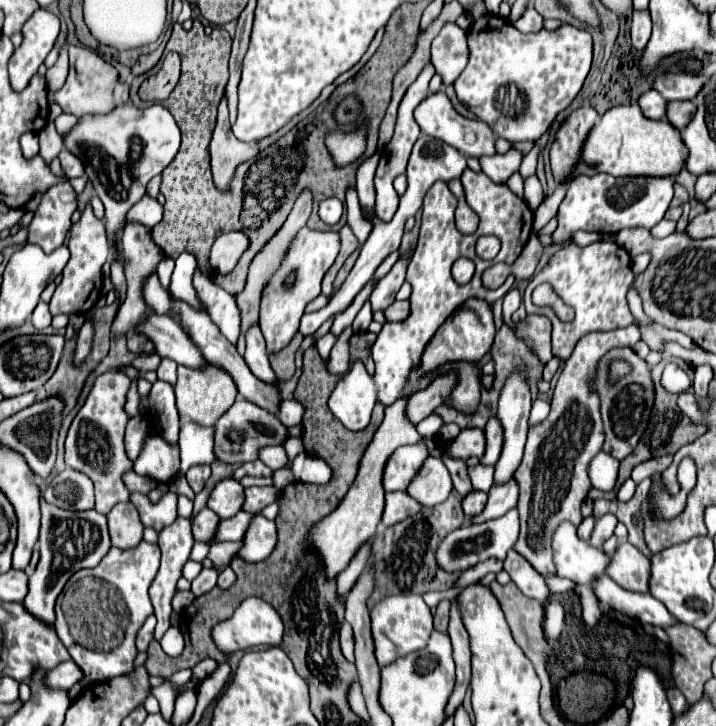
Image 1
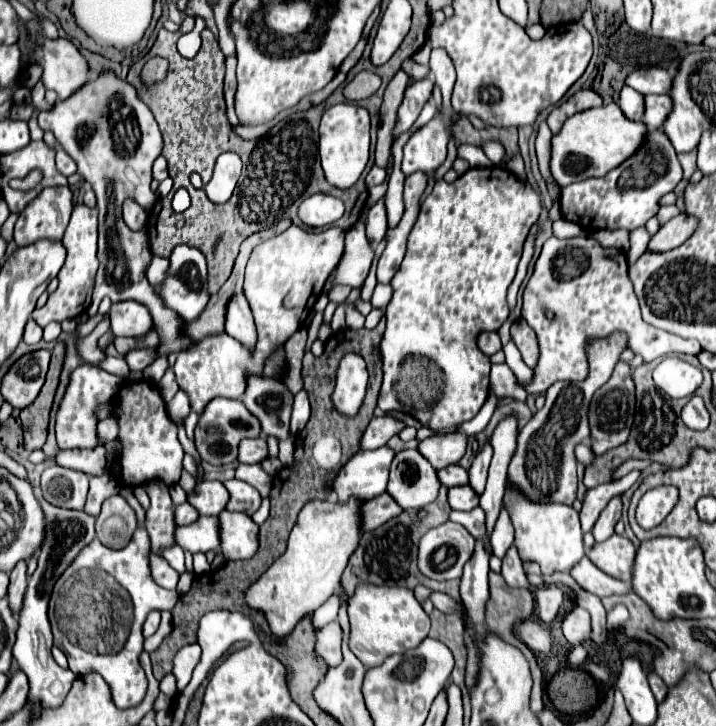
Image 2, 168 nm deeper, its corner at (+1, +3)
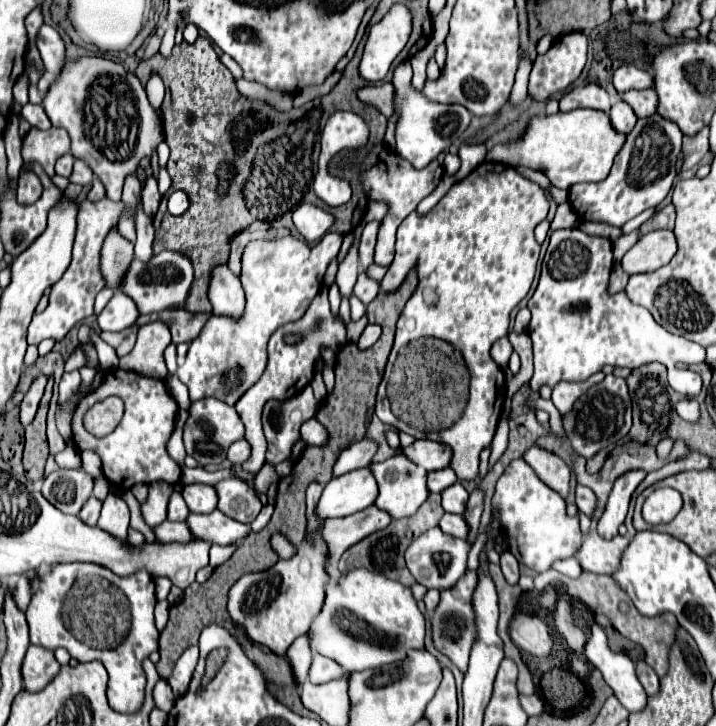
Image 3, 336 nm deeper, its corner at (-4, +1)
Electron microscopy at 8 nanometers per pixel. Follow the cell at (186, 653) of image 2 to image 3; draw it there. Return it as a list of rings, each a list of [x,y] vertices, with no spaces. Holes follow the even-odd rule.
[[[189,646],[181,654],[181,658],[177,660],[177,664],[175,664],[175,668],[173,668],[173,672],[171,672],[169,680],[167,680],[171,684],[171,688],[173,688],[175,698],[179,698],[179,696],[183,696],[187,692],[187,686],[191,682],[193,670],[197,666],[197,656],[199,656],[199,648],[197,646]]]

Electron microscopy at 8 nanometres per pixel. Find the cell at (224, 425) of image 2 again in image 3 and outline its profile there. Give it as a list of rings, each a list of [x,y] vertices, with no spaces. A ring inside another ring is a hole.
[[[215,398],[197,400],[189,406],[189,418],[183,428],[183,444],[185,452],[193,456],[201,466],[207,464],[223,464],[227,456],[227,448],[243,438],[243,422],[233,406],[227,406],[225,402],[219,402]]]

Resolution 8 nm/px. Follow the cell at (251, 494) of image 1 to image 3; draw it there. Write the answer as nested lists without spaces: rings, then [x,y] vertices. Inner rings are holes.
[[[227,478],[217,482],[213,488],[219,494],[217,508],[225,516],[249,526],[261,512],[261,500],[245,482],[239,482],[237,478]]]

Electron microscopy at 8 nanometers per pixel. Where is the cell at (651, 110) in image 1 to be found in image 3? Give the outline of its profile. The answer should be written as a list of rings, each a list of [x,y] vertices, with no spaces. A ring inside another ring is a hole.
[[[617,100],[613,104],[613,108],[609,110],[609,118],[611,118],[611,126],[615,126],[615,130],[619,130],[623,134],[627,134],[637,122],[635,112],[623,100]]]

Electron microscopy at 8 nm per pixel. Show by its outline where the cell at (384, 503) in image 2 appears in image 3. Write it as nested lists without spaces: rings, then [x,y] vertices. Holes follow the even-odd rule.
[[[369,506],[367,510],[345,516],[345,518],[325,520],[321,538],[323,538],[323,542],[327,542],[329,562],[337,564],[337,560],[349,546],[357,544],[359,540],[363,540],[365,536],[369,536],[377,530],[387,528],[389,522],[391,522],[391,516],[383,510],[379,510],[377,506]]]

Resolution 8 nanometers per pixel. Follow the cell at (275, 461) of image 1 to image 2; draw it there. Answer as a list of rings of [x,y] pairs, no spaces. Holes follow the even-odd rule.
[[[264,438],[254,440],[242,440],[240,442],[240,454],[238,460],[244,464],[258,464],[268,458],[268,444]]]

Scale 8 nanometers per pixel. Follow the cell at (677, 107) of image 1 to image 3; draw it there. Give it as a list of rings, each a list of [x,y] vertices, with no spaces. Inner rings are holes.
[[[647,88],[647,90],[627,90],[627,92],[619,94],[619,98],[633,108],[637,118],[645,118],[645,116],[651,116],[651,114],[657,112],[657,94],[651,88]]]

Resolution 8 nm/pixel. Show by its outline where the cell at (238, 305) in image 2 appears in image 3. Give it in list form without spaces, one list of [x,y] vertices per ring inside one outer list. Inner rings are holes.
[[[227,264],[215,266],[215,270],[211,270],[211,282],[207,294],[213,306],[213,314],[231,318],[239,318],[243,314],[245,292],[239,282],[239,276],[235,276]]]

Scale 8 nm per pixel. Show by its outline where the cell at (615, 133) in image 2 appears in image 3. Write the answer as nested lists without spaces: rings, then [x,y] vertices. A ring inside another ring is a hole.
[[[579,108],[557,112],[553,116],[531,116],[523,134],[517,140],[495,144],[487,152],[487,160],[541,170],[555,188],[571,188],[579,182],[599,182],[607,178],[613,158],[623,148],[623,142],[625,134],[613,130],[607,112]]]

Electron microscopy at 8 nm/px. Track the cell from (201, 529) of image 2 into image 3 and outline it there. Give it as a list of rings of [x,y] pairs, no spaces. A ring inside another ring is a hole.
[[[165,520],[159,526],[155,526],[153,532],[159,542],[189,542],[189,540],[193,540],[193,534],[189,532],[185,522]]]

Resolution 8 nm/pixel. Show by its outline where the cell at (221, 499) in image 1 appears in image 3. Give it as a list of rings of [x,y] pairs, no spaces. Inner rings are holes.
[[[187,484],[181,490],[183,500],[191,512],[197,514],[209,514],[217,508],[217,494],[213,486],[207,484]]]

